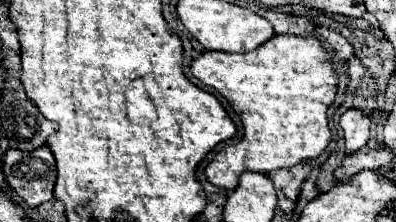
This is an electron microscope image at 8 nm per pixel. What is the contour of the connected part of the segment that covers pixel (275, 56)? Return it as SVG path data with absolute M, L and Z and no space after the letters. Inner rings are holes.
M274 36L262 46L250 52L204 52L192 62L192 74L202 80L206 86L212 86L220 92L230 106L240 112L244 124L244 138L236 146L226 146L220 150L214 160L206 166L206 178L210 184L232 192L238 186L242 172L260 172L268 174L278 168L296 166L302 160L318 158L332 140L326 112L336 98L338 74L330 64L328 52L322 48L318 38L300 38L300 36Z

